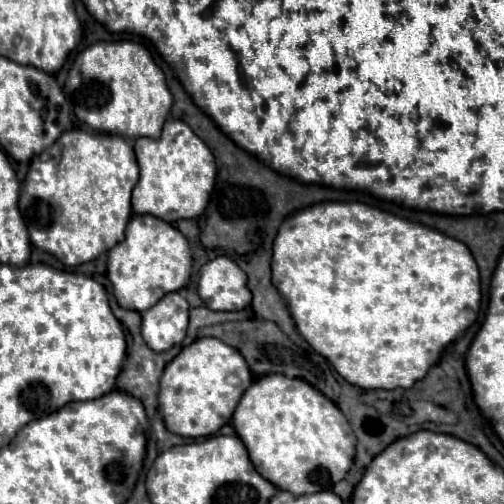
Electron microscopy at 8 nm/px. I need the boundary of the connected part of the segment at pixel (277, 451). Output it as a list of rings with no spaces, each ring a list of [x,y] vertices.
[[[270,373],[270,375],[260,377],[244,391],[244,395],[234,411],[232,425],[238,433],[238,437],[244,441],[256,471],[264,479],[274,483],[276,487],[296,493],[296,495],[332,489],[334,483],[338,483],[346,477],[346,473],[352,465],[352,459],[354,459],[356,435],[352,433],[350,423],[328,397],[324,397],[318,389],[314,389],[304,379],[292,379],[292,377],[286,377],[280,373]]]

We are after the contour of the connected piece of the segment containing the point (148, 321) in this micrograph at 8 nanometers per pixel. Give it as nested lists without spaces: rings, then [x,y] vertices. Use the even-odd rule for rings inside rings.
[[[166,293],[152,309],[142,313],[142,337],[152,351],[166,351],[176,343],[182,343],[188,327],[188,301],[180,293]]]

